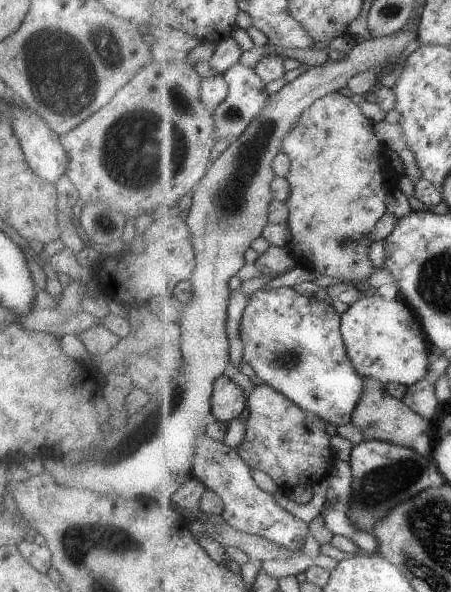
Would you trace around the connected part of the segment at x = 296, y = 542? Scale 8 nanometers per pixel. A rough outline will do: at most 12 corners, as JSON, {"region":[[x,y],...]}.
{"region":[[196,442],[192,476],[236,530],[300,550],[308,523],[258,486],[238,449]]}

